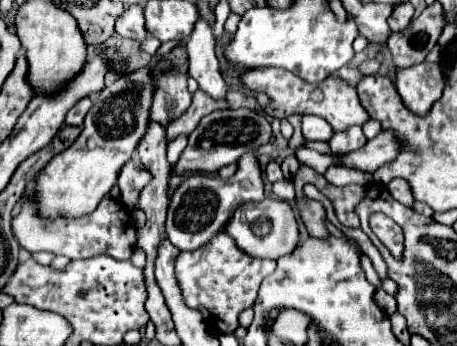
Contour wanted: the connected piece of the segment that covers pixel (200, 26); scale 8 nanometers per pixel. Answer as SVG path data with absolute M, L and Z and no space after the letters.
M201 17L187 41L187 73L199 83L199 91L215 101L221 101L229 87L221 75L221 65L215 55L215 37L209 23Z

